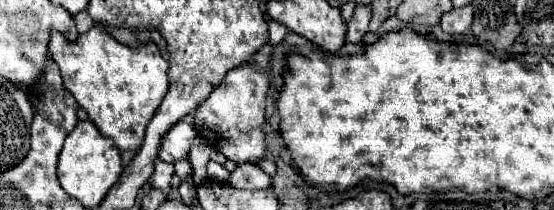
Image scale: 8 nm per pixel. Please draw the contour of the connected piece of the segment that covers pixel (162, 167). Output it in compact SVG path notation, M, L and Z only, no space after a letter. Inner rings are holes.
M156 161L154 163L154 173L152 173L152 177L148 179L148 183L152 185L152 187L162 187L166 193L172 189L170 187L170 179L172 179L172 173L174 173L174 167L172 167L172 163L164 163L164 161Z

